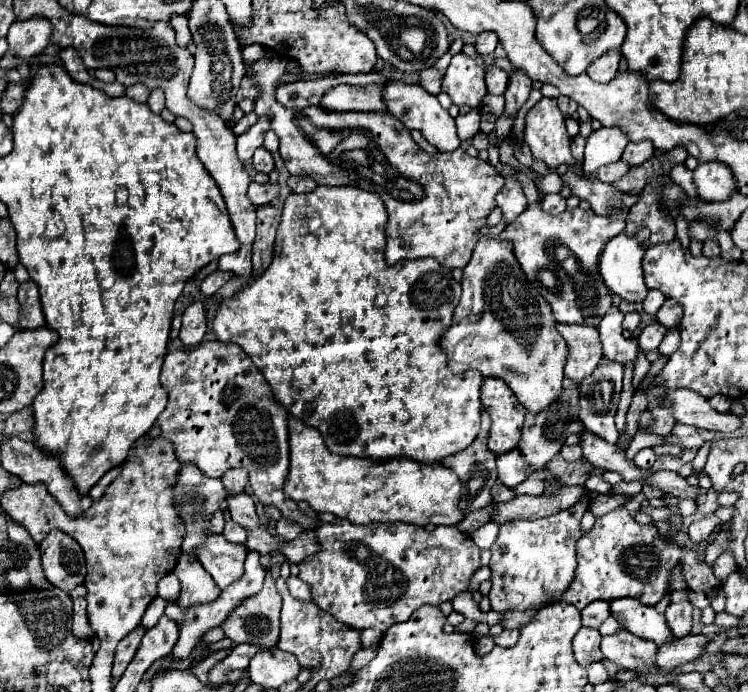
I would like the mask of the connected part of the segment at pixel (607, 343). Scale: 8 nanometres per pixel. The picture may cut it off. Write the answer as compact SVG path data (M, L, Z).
M611 307L601 323L599 323L599 333L601 333L601 343L603 343L603 355L611 361L619 361L619 363L635 363L637 359L637 351L639 345L635 343L635 339L625 339L621 335L621 321L623 321L623 313L619 307Z

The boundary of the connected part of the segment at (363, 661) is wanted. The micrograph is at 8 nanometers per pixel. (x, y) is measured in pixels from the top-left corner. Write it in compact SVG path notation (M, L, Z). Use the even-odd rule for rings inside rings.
M369 647L369 649L361 649L357 655L355 655L355 659L351 661L351 667L357 671L357 669L361 669L361 667L365 667L375 655L377 655L377 649L379 647Z

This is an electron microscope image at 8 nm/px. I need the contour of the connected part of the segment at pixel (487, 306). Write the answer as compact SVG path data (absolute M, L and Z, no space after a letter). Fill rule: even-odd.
M479 241L473 251L471 263L463 269L461 287L463 295L453 315L453 327L449 327L449 331L441 339L441 347L447 353L453 371L461 373L463 369L477 369L483 373L483 377L503 379L529 413L539 413L547 409L559 397L561 391L567 345L563 343L563 337L555 331L555 319L549 303L523 275L513 255L511 243Z

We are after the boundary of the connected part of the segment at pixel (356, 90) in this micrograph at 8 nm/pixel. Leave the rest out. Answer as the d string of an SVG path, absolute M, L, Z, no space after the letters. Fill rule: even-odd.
M385 85L333 87L331 91L327 91L327 95L323 95L321 107L329 109L329 111L379 111L379 113L387 113L387 107L383 103L383 89L385 89Z

